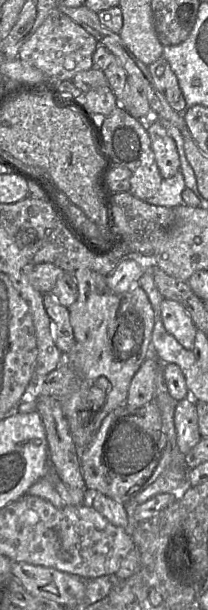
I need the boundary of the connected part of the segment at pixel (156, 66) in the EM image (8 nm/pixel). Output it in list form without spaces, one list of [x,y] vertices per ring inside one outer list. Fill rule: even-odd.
[[[160,57],[148,65],[153,82],[170,106],[178,113],[184,113],[186,101],[179,87],[178,80],[166,59]]]

